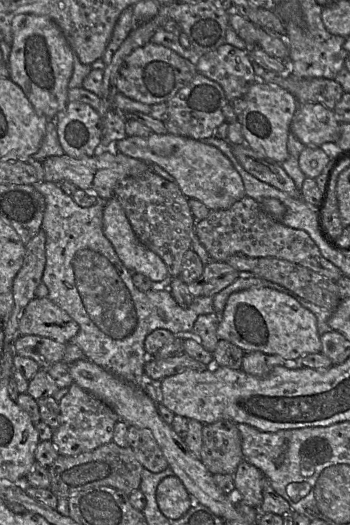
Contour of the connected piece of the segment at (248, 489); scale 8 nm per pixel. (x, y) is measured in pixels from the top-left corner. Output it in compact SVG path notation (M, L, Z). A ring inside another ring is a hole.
M242 461L233 474L234 485L239 501L246 505L259 508L263 501L263 473L254 465Z

